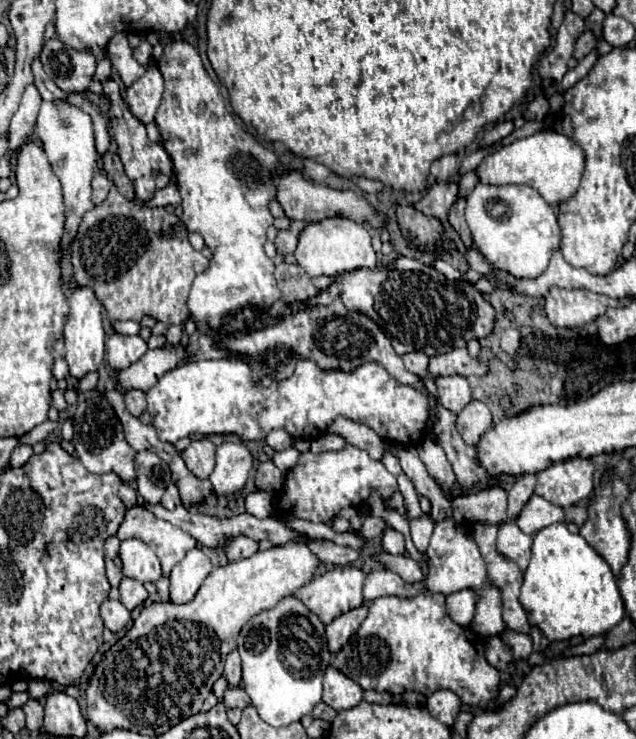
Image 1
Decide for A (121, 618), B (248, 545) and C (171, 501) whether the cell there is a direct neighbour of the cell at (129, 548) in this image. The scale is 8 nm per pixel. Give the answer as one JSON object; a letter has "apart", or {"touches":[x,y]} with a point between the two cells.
{"A":"apart","B":"apart","C":"apart"}

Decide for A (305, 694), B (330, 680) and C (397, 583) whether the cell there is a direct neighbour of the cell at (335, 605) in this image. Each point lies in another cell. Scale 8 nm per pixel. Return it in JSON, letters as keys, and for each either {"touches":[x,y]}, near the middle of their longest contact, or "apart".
{"A":{"touches":[303,603]},"B":"apart","C":{"touches":[362,589]}}

